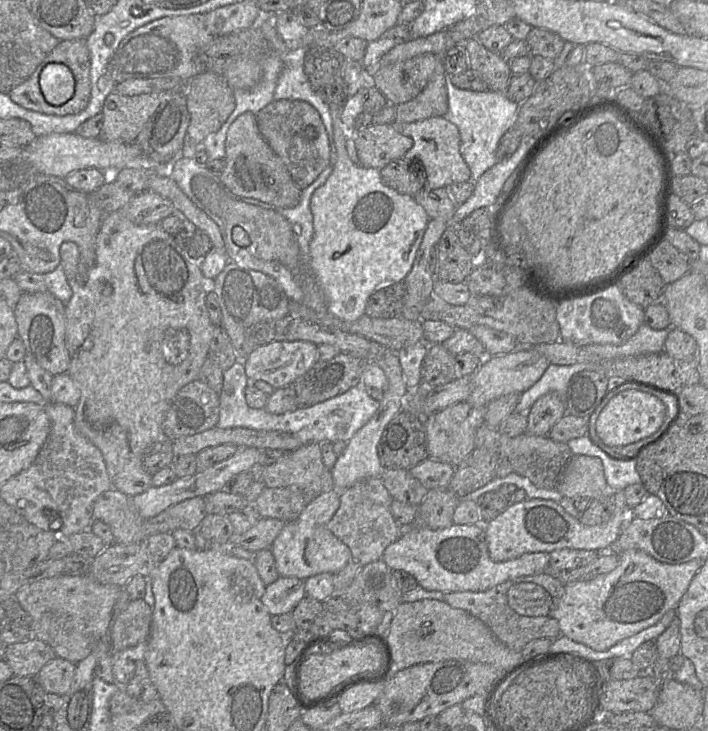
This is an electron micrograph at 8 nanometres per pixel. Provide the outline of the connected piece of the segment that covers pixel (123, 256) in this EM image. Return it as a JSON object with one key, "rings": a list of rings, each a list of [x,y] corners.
{"rings":[[[118,211],[104,215],[96,237],[95,253],[95,263],[87,273],[86,282],[80,285],[76,279],[80,255],[79,247],[73,242],[64,242],[60,247],[61,266],[72,289],[72,297],[65,307],[65,344],[70,357],[70,366],[67,373],[81,392],[80,400],[73,408],[75,411],[74,423],[77,431],[101,451],[112,488],[133,497],[144,493],[152,486],[153,475],[144,470],[143,457],[148,447],[165,437],[162,424],[172,400],[183,386],[198,379],[199,372],[208,358],[210,341],[215,326],[210,321],[205,297],[207,292],[210,291],[208,283],[212,280],[207,280],[202,275],[199,262],[190,258],[159,224],[135,224],[123,217]]]}

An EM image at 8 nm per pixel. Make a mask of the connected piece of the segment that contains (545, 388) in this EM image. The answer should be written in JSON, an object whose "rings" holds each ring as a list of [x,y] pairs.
{"rings":[[[596,363],[550,364],[542,377],[521,393],[515,412],[527,412],[537,399],[549,392],[557,392],[565,398],[571,378],[583,370],[604,371],[601,365]]]}

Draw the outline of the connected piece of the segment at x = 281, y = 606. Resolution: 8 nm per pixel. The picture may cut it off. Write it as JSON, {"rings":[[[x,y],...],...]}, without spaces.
{"rings":[[[280,576],[265,587],[262,603],[271,616],[285,614],[291,613],[305,596],[305,580]]]}

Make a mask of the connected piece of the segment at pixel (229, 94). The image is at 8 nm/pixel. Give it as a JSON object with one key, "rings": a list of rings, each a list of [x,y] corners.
{"rings":[[[203,72],[186,82],[183,92],[187,99],[190,124],[186,133],[186,143],[202,146],[204,139],[217,132],[235,109],[233,89],[222,75]]]}

